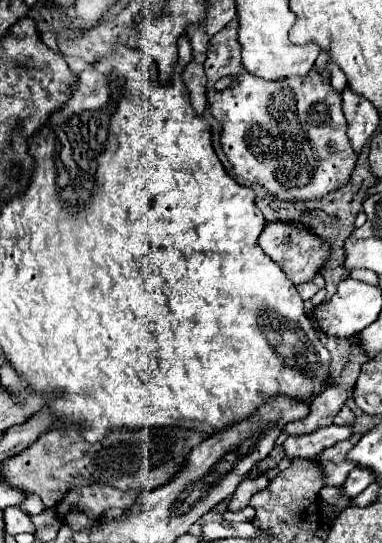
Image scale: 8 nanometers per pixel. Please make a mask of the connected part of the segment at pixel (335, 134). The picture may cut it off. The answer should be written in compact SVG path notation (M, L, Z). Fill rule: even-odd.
M232 21L222 31L218 31L208 47L208 57L204 63L206 77L208 77L208 101L212 107L212 115L222 123L222 147L224 153L236 151L240 153L252 175L252 181L264 185L270 193L284 201L308 201L320 199L340 187L344 187L356 167L356 151L350 145L346 135L346 117L342 113L342 99L340 93L332 89L330 81L322 77L318 67L304 77L288 77L278 81L264 81L260 77L250 75L242 67L240 59L240 43L238 43L238 25ZM226 75L238 79L236 85L216 91L214 83Z

